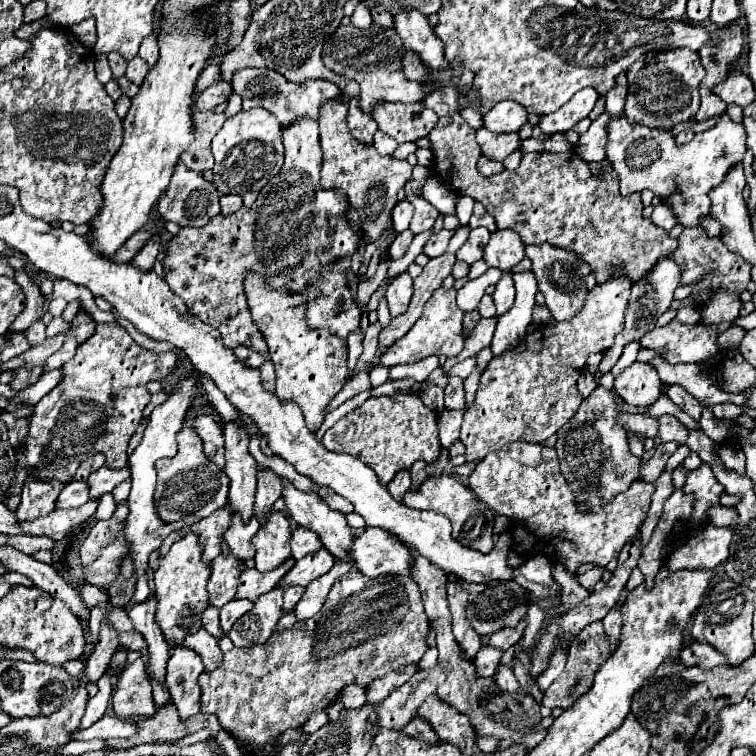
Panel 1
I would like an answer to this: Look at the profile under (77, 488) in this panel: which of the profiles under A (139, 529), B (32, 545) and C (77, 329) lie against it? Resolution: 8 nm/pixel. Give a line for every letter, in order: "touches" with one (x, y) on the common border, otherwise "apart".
A: apart
B: apart
C: apart

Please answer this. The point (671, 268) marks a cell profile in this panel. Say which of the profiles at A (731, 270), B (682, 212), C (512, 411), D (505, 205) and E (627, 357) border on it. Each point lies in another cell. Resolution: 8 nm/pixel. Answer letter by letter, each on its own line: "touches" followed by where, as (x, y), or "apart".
A: touches (678, 269)
B: apart
C: touches (623, 320)
D: touches (652, 268)
E: touches (622, 352)

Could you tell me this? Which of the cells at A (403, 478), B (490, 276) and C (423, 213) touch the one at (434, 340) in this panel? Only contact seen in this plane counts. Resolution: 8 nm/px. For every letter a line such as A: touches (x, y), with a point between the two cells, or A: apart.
A: apart
B: touches (456, 303)
C: apart

